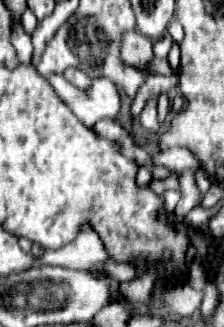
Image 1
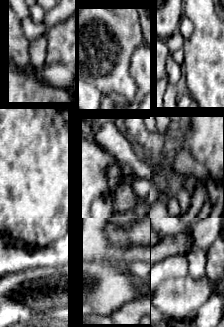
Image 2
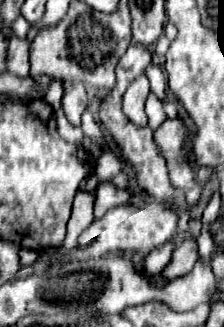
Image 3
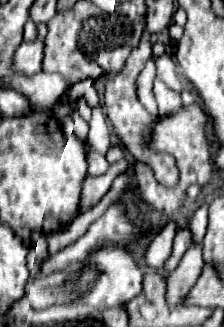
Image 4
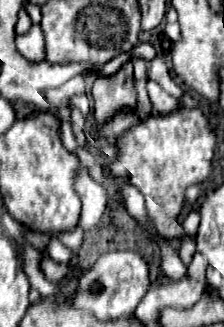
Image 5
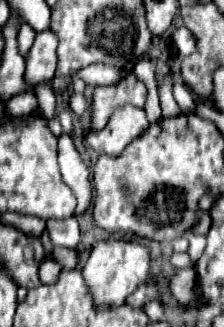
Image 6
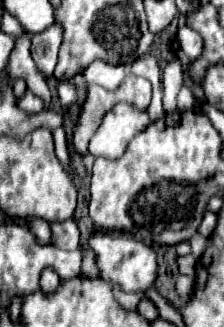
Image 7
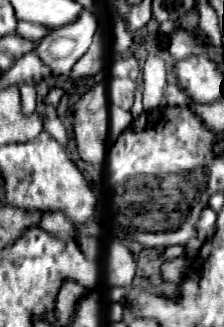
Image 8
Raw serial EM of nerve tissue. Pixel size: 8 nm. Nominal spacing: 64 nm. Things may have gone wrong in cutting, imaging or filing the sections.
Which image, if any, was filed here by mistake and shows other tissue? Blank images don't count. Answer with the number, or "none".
none

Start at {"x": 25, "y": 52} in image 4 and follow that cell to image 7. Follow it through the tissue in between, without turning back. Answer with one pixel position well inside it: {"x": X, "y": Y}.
{"x": 45, "y": 48}

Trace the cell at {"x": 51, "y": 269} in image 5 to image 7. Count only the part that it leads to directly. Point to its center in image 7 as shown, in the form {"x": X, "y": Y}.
{"x": 50, "y": 284}

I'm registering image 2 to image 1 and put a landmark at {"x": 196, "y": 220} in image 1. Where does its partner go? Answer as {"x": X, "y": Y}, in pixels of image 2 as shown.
{"x": 198, "y": 220}

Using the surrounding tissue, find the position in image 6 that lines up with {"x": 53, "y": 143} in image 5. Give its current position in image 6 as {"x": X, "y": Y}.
{"x": 46, "y": 136}

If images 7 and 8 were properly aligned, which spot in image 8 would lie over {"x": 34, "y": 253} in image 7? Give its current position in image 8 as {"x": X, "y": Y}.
{"x": 52, "y": 253}

